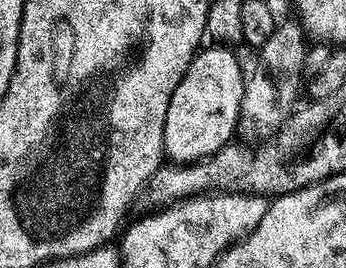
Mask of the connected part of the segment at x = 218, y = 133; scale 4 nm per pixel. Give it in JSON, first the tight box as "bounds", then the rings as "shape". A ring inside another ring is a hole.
{"bounds":[163,48,246,163],"shape":[[[202,48],[193,62],[187,67],[183,79],[179,79],[179,87],[175,87],[175,95],[171,95],[171,103],[167,103],[167,119],[163,127],[165,140],[164,156],[173,163],[190,163],[203,160],[234,140],[237,131],[237,120],[240,113],[240,101],[243,99],[246,74],[241,74],[241,65],[232,48]]]}

